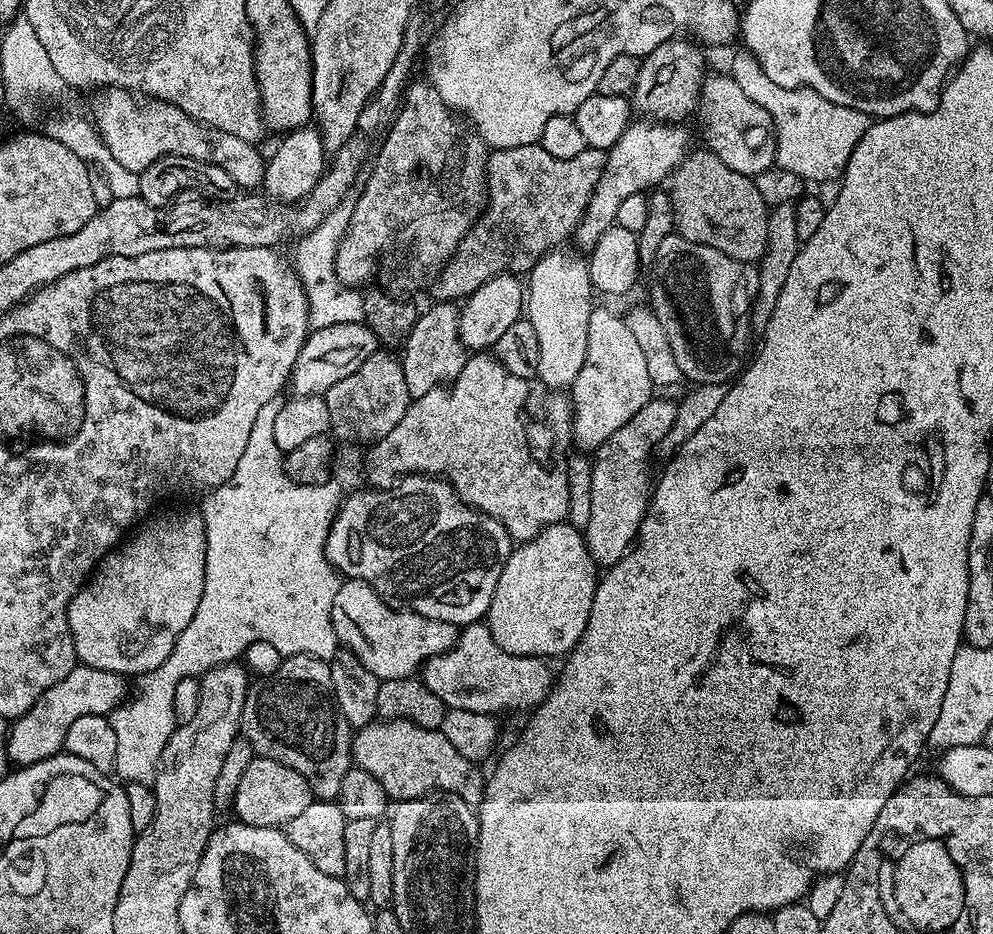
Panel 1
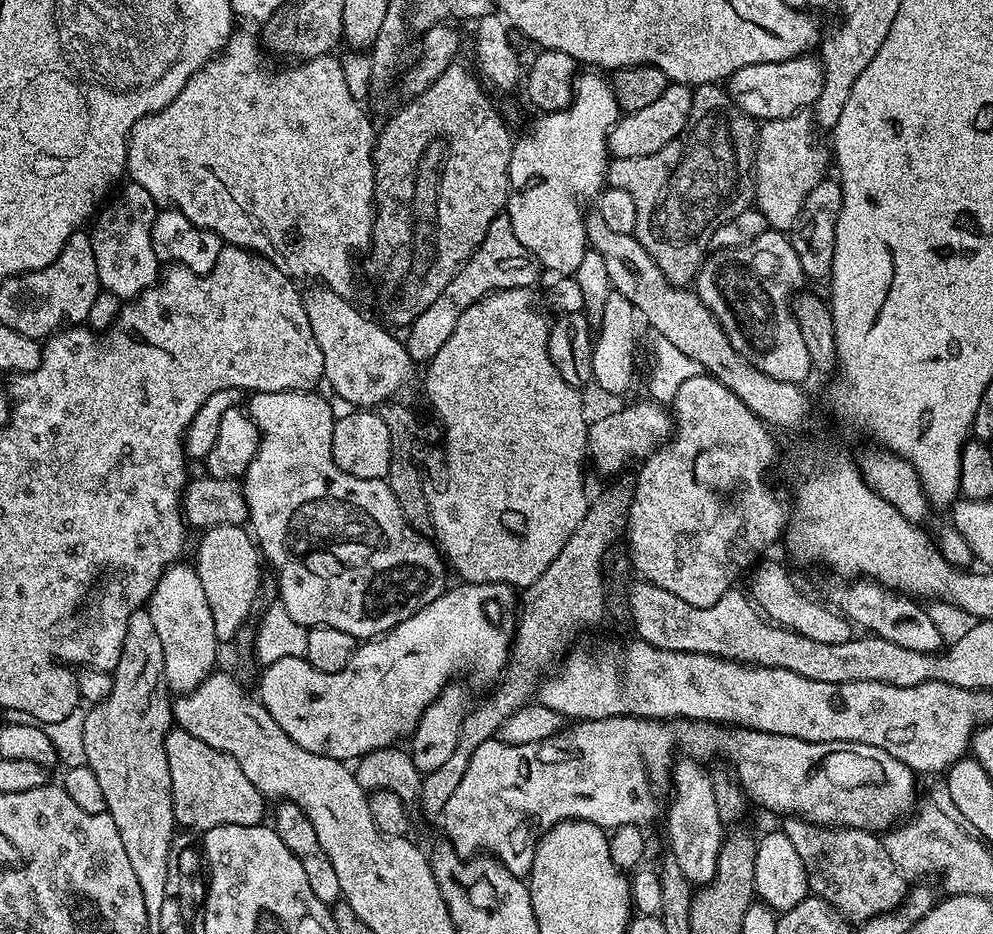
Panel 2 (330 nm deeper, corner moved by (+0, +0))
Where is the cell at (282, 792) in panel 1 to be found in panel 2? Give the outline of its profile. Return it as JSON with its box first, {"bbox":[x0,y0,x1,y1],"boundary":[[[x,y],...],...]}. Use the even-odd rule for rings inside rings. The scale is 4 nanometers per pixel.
{"bbox":[164,727,266,834],"boundary":[[[177,727],[166,736],[164,748],[173,786],[173,813],[181,829],[203,834],[214,826],[254,826],[265,819],[266,797],[242,774],[242,766],[234,758],[206,746],[206,742]]]}

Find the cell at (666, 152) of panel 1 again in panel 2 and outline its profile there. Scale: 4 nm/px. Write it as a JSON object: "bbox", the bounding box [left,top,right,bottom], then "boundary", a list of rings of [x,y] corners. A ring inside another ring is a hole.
{"bbox":[726,54,823,122],"boundary":[[[805,54],[782,62],[746,66],[728,77],[726,91],[741,112],[757,122],[765,122],[811,109],[822,94],[823,81],[823,63],[815,55]]]}

